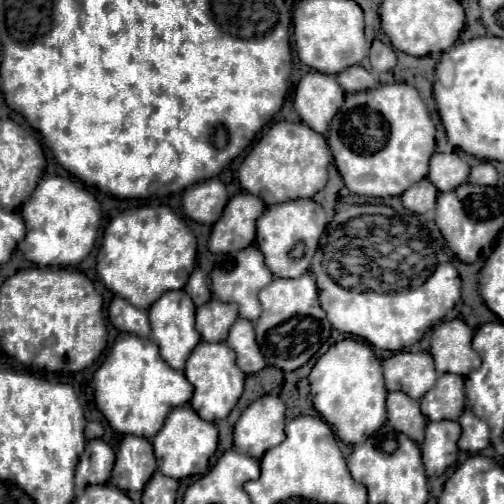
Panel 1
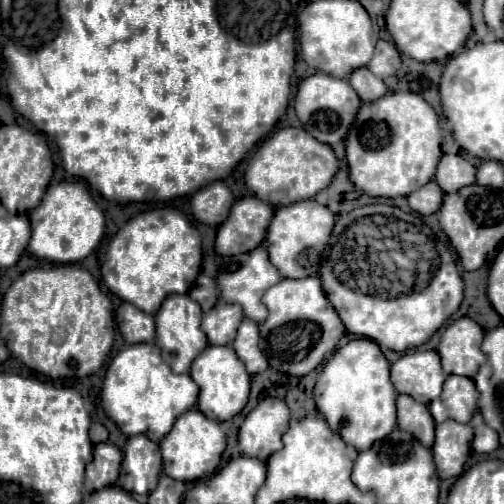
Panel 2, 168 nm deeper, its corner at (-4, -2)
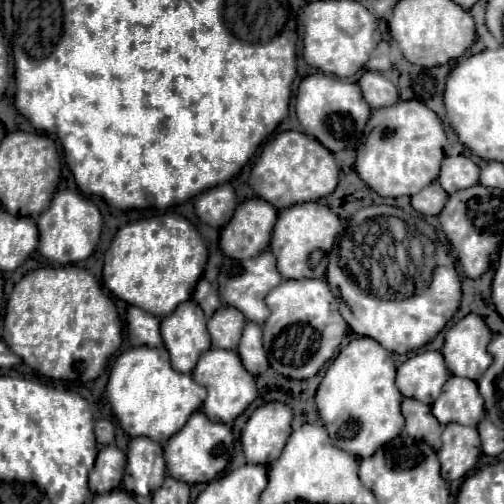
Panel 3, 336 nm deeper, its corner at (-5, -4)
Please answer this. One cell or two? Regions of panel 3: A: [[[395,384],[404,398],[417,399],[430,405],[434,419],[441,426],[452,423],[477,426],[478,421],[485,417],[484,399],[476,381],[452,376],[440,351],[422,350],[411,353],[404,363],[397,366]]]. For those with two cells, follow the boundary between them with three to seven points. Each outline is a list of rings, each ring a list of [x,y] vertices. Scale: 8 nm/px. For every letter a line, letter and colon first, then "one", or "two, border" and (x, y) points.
A: two, border (452, 376), (441, 388), (441, 392), (431, 403), (431, 406)

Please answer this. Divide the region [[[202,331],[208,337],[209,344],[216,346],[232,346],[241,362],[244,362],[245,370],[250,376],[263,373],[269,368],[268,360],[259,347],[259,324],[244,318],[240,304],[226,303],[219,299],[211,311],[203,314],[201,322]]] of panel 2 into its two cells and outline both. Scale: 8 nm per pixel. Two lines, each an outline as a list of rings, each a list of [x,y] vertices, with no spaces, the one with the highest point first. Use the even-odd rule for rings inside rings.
[[[219,299],[211,311],[203,314],[201,328],[208,337],[209,344],[231,346],[243,318],[240,304],[226,303]]]
[[[243,318],[231,346],[241,362],[244,362],[250,376],[263,373],[269,368],[268,360],[259,347],[259,324]]]

